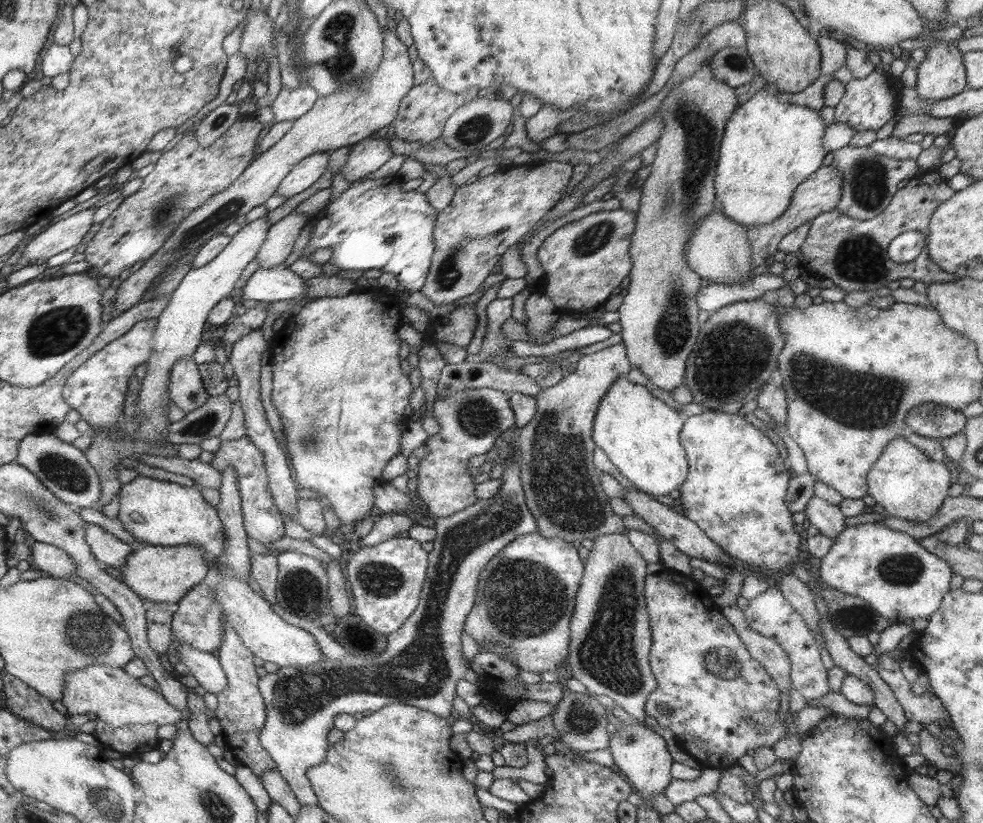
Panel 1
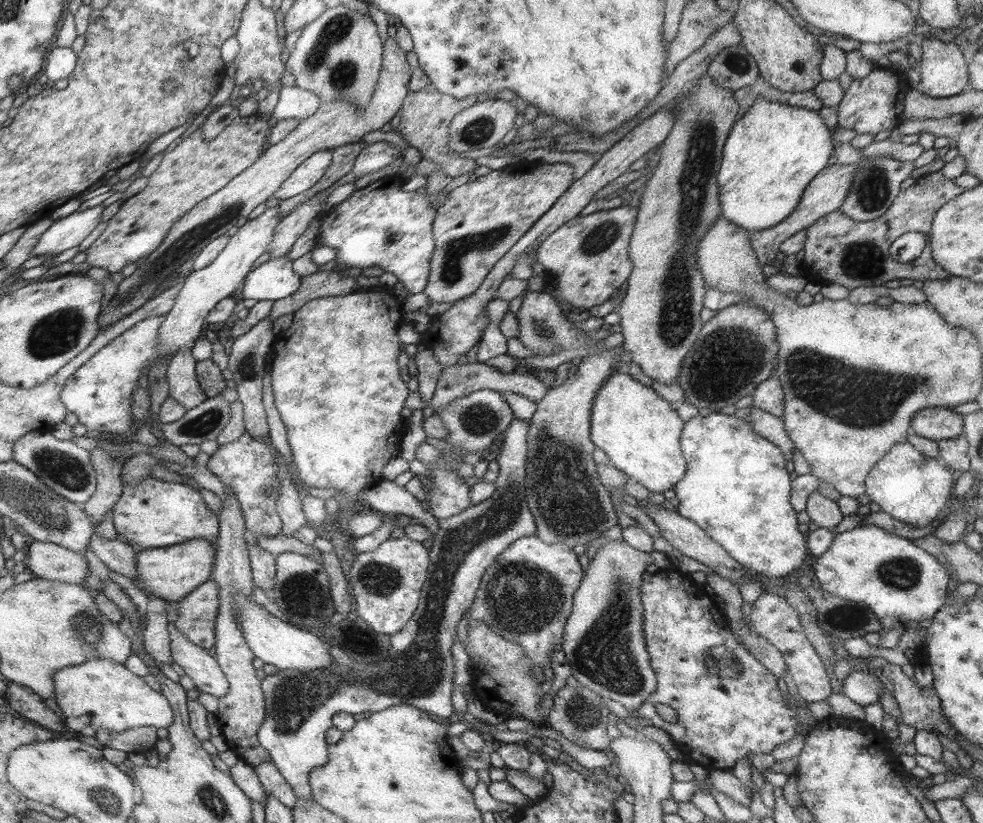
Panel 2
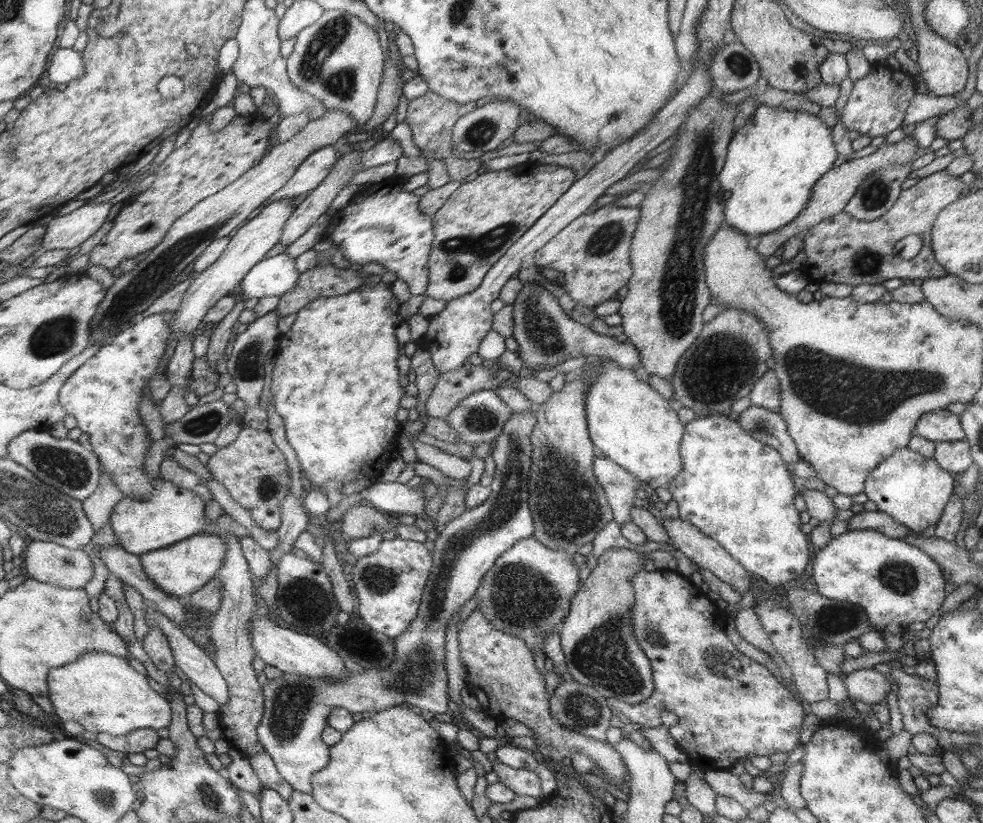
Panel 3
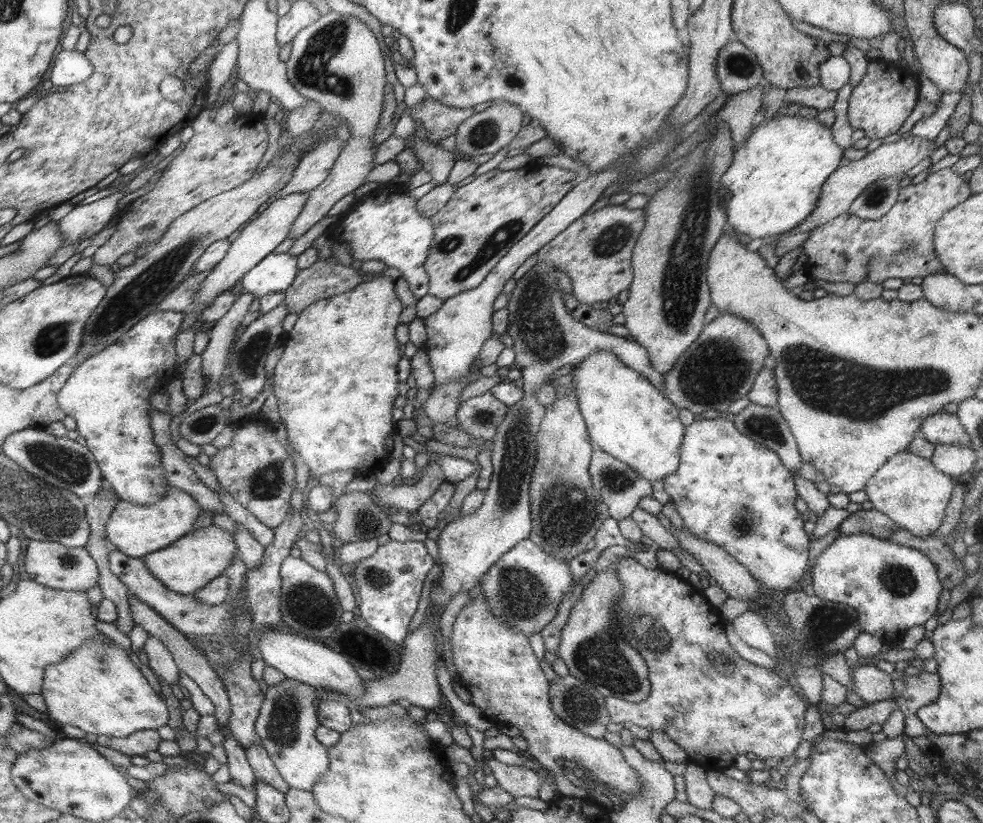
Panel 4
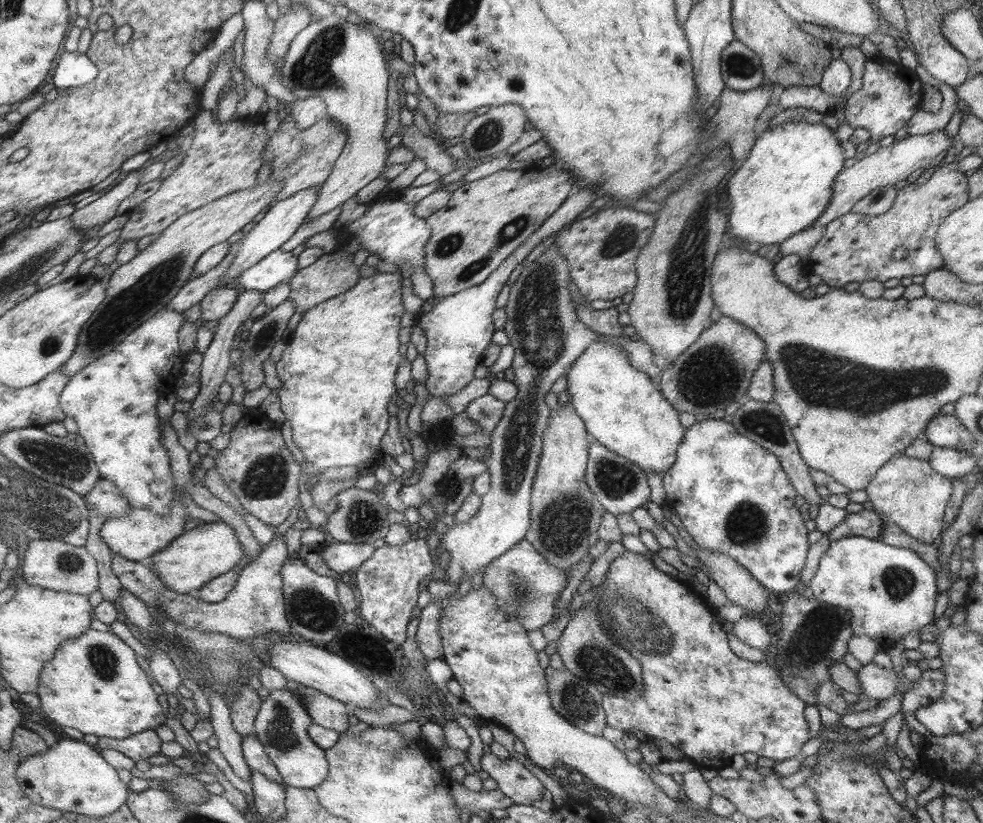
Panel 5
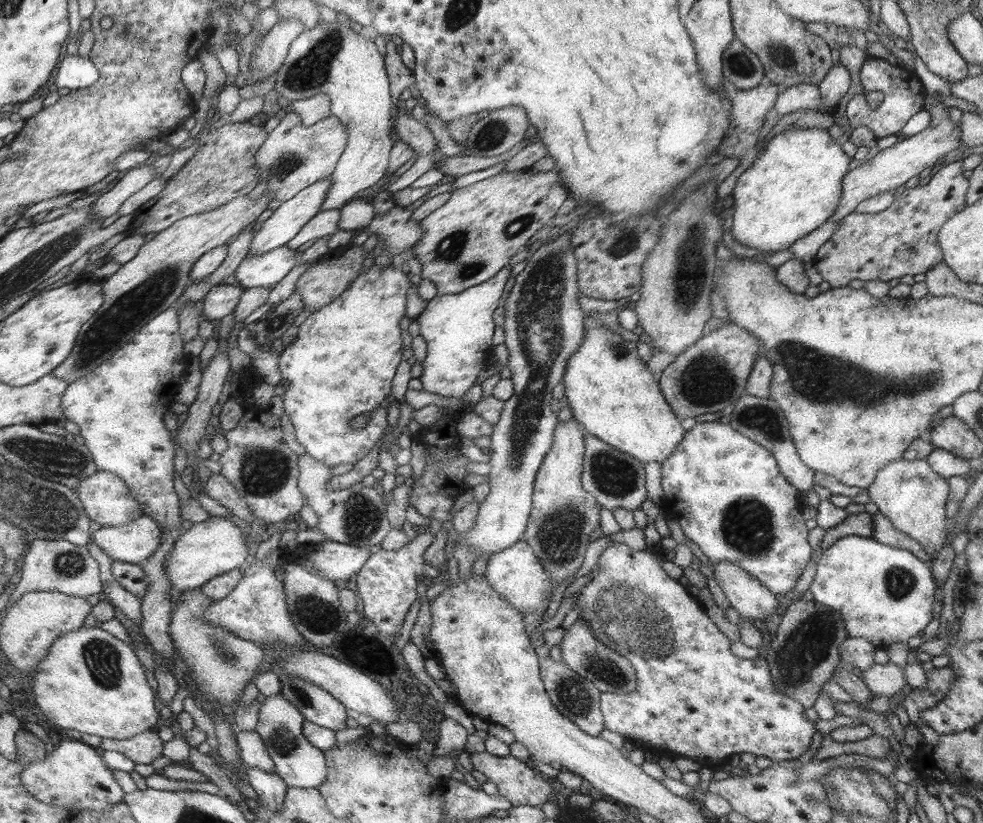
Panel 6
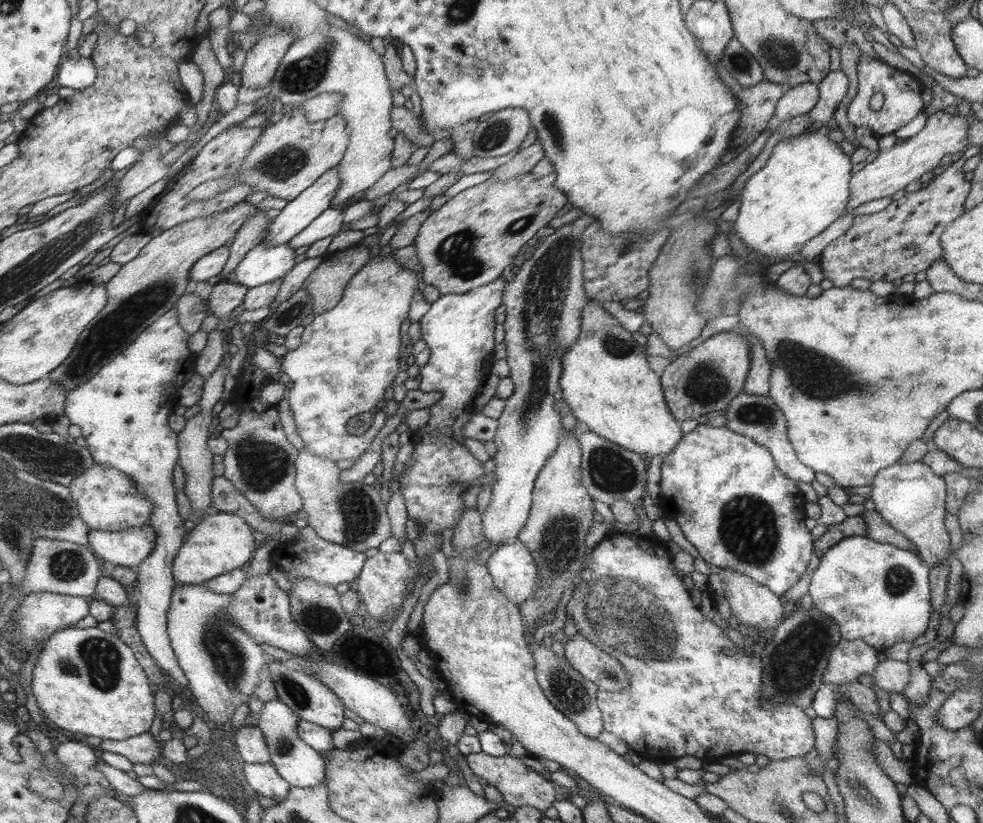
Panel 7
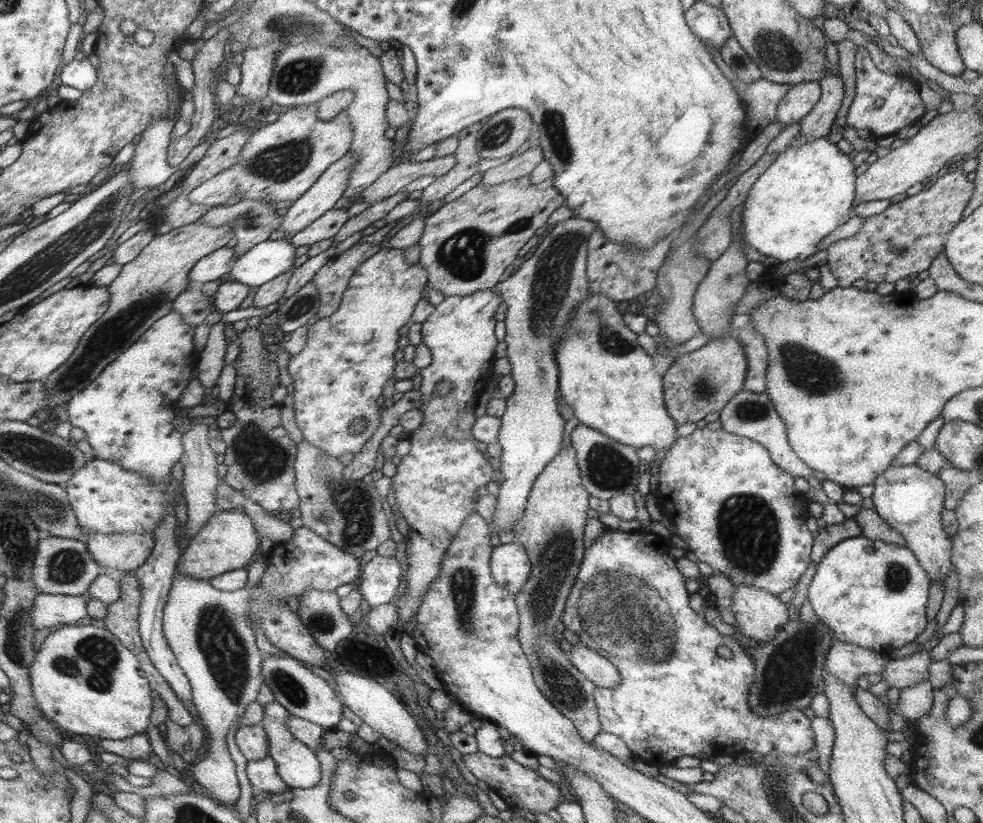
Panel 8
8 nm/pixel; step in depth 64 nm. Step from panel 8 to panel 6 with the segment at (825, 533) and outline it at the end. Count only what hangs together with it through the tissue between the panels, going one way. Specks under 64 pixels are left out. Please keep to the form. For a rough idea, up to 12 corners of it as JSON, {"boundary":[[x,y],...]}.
{"boundary":[[866,512],[849,515],[828,528],[820,546],[826,551],[842,538],[872,538],[875,520]]}

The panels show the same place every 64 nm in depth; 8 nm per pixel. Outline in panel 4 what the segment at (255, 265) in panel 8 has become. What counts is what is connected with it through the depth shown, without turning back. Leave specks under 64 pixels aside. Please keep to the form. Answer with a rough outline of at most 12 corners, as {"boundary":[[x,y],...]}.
{"boundary":[[270,253],[243,278],[238,292],[262,298],[285,292],[297,256]]}

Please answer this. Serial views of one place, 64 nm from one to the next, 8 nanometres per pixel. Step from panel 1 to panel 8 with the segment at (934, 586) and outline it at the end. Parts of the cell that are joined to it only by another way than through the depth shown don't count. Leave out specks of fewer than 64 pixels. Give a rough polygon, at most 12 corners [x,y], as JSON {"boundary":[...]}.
{"boundary":[[847,538],[809,601],[837,641],[889,656],[926,628],[909,547]]}

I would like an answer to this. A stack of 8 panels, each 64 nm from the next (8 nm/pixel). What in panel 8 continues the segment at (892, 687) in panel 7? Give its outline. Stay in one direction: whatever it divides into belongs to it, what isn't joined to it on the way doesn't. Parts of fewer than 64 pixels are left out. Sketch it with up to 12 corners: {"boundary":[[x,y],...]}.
{"boundary":[[930,651],[890,658],[880,679],[910,688],[929,680]]}

